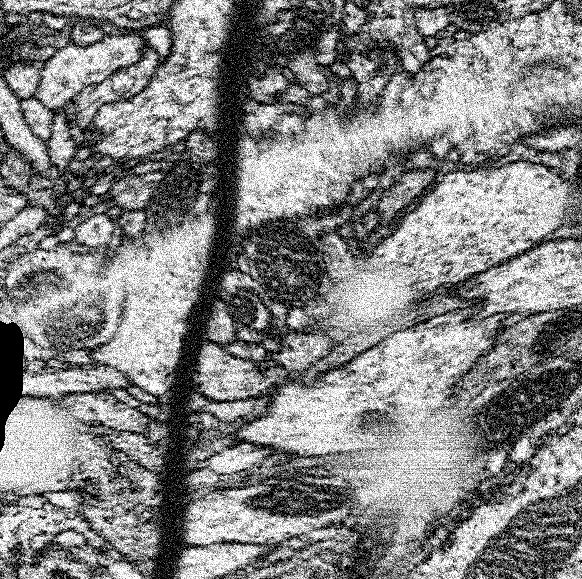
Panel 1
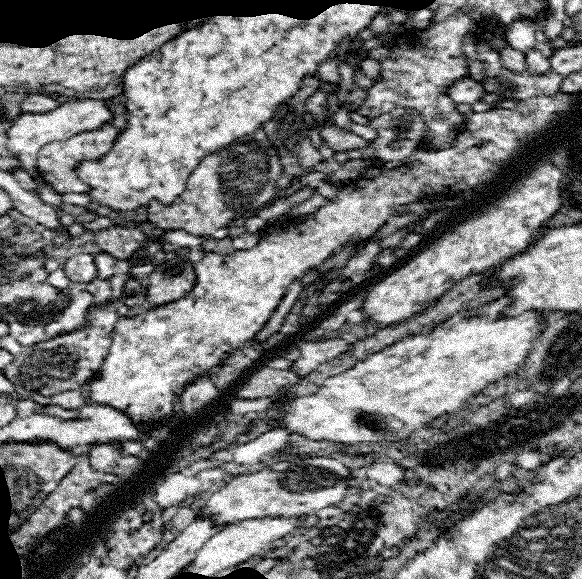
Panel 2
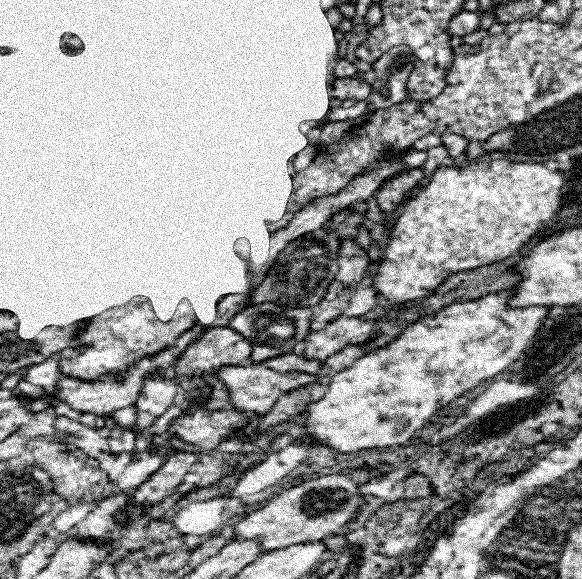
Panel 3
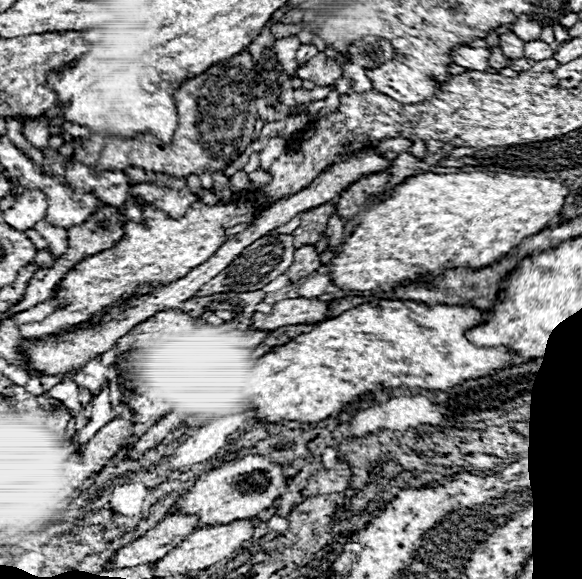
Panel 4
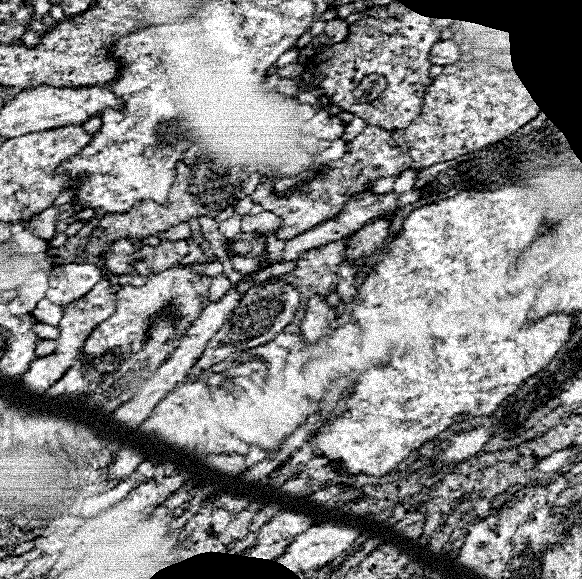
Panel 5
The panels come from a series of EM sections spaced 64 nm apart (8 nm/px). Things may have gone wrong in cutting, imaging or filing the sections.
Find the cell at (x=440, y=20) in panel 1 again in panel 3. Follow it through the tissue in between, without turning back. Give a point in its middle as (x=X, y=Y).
(x=467, y=24)

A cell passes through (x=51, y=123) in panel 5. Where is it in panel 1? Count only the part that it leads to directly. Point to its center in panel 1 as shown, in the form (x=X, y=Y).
(x=63, y=76)

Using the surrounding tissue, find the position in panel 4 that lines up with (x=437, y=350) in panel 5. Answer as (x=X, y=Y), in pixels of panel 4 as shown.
(x=390, y=319)

